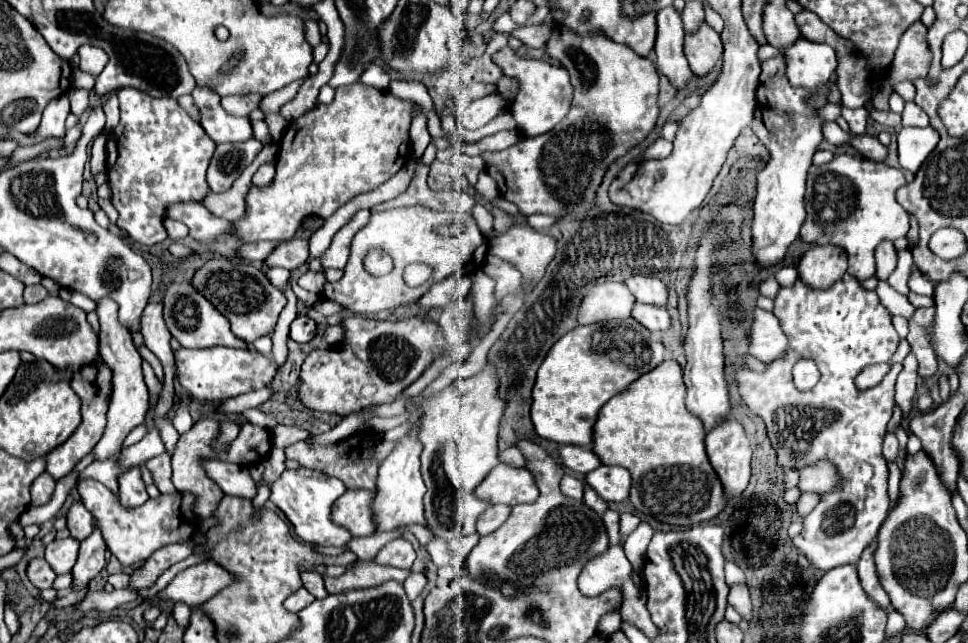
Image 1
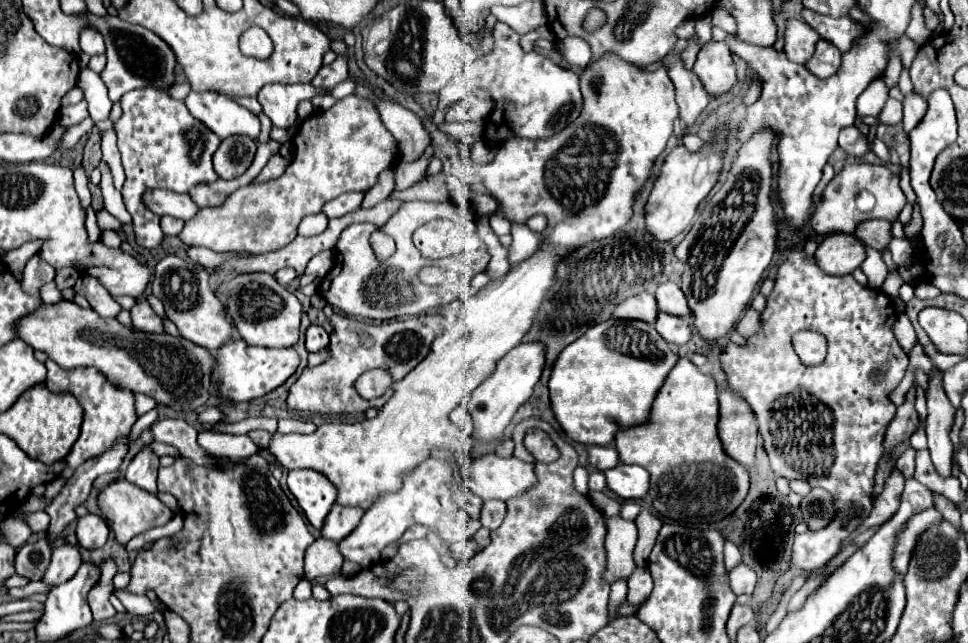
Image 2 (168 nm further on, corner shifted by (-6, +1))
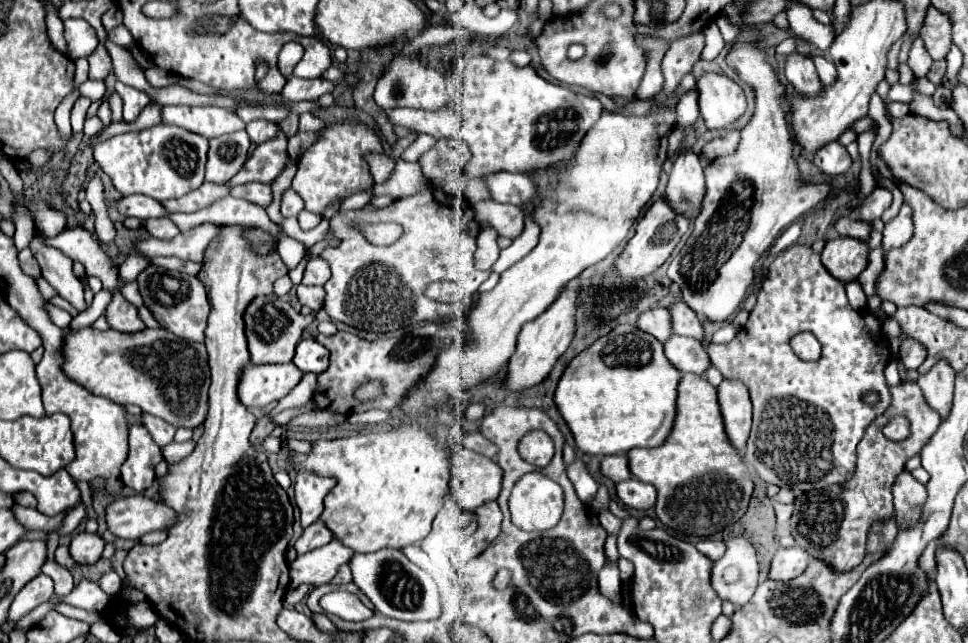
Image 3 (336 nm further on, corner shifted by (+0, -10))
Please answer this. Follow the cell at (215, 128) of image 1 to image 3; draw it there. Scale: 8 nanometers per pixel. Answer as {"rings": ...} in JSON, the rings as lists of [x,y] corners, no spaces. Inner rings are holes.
{"rings":[[[164,106],[162,122],[186,128],[208,140],[244,130],[246,126],[234,112],[216,106]]]}

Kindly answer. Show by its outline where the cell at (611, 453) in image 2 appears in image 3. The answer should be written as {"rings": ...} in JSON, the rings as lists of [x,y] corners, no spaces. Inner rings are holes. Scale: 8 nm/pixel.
{"rings":[[[606,456],[600,460],[600,472],[610,478],[612,482],[628,480],[632,474],[628,470],[628,458],[626,456]]]}

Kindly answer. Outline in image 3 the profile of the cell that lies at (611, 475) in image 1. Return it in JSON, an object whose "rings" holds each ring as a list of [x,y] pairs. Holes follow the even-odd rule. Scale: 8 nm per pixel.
{"rings":[[[630,478],[626,482],[616,484],[616,496],[626,508],[648,510],[656,502],[656,488],[652,484]]]}

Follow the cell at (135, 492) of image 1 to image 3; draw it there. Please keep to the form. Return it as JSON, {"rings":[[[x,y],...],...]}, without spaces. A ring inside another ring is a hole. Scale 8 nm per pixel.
{"rings":[[[130,426],[128,442],[130,452],[122,464],[122,482],[134,492],[144,492],[156,480],[154,466],[162,462],[162,452],[144,426]]]}

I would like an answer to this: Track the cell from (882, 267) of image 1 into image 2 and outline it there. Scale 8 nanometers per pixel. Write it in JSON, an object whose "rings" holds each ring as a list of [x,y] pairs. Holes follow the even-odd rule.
{"rings":[[[870,219],[870,221],[862,221],[856,225],[856,237],[868,245],[868,247],[874,247],[874,249],[882,249],[886,247],[890,241],[892,241],[892,235],[890,235],[890,223],[884,221],[884,219]]]}

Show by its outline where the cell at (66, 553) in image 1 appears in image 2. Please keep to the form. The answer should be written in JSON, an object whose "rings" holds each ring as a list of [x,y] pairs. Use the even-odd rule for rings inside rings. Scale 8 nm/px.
{"rings":[[[60,545],[52,551],[52,561],[40,581],[46,585],[60,585],[60,583],[72,579],[80,565],[82,565],[82,559],[80,559],[78,547]]]}

